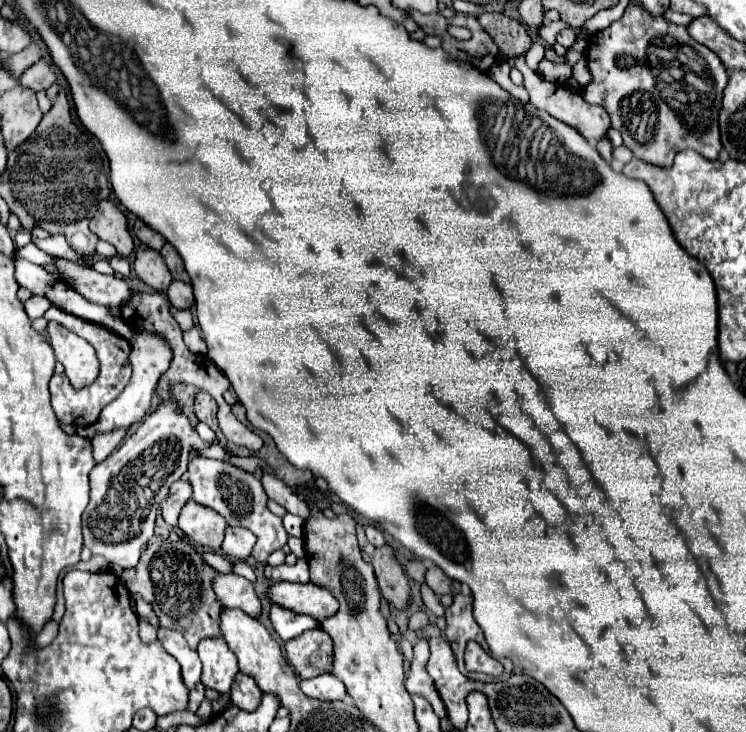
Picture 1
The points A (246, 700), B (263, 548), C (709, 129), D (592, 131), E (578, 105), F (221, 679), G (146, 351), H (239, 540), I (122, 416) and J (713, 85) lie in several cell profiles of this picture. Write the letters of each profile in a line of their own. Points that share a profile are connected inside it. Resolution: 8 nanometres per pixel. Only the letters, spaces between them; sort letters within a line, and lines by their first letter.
A
B
C J
D E
F
G I
H

